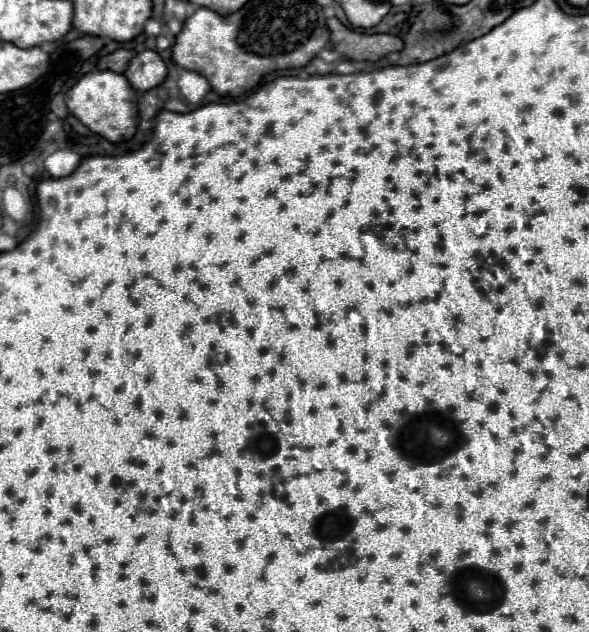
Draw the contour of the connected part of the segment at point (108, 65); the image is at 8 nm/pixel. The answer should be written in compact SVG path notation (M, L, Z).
M118 49L110 55L104 55L98 59L96 63L96 69L114 69L114 73L124 73L130 57L134 55L134 51L128 51L128 49Z

